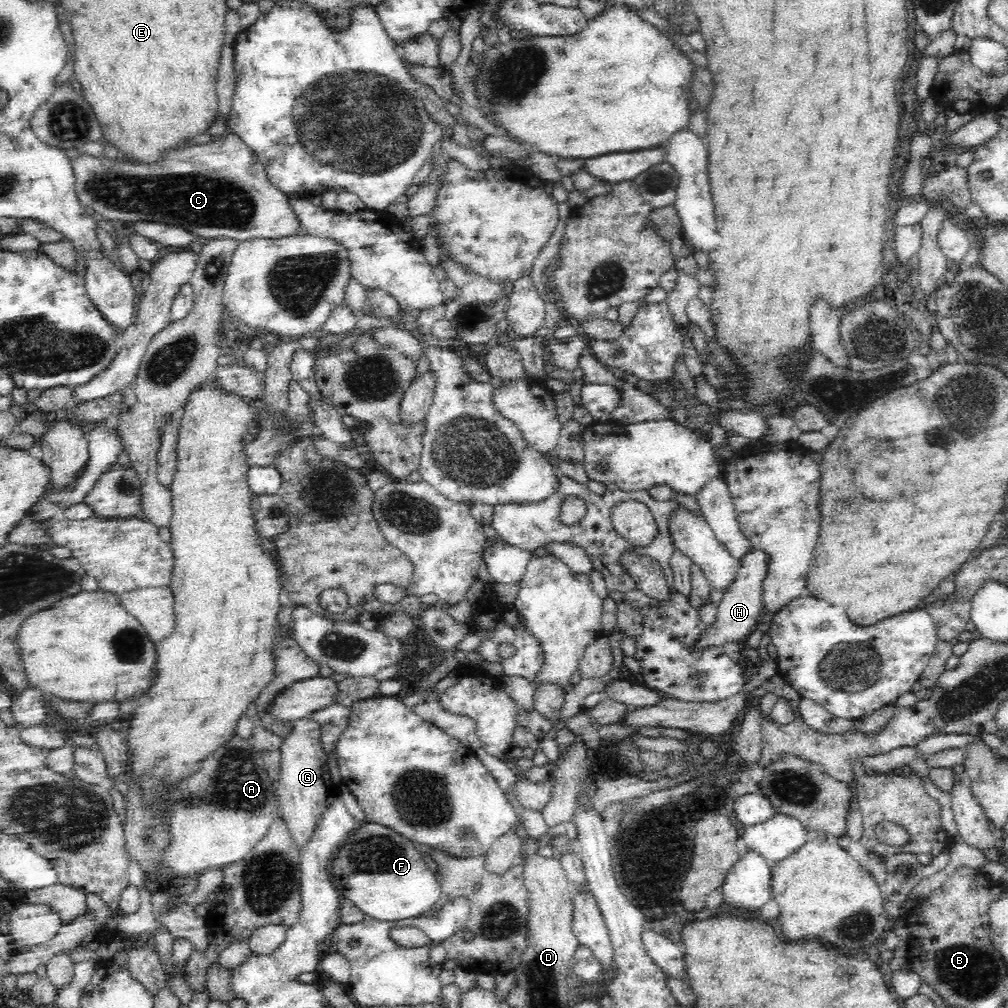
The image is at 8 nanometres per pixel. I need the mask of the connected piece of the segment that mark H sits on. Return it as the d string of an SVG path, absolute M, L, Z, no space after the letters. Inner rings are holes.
M750 547L738 562L740 564L736 578L732 580L732 584L729 585L724 597L718 603L715 624L710 626L704 635L700 636L700 642L696 646L698 649L708 645L722 648L723 644L728 642L744 644L746 636L749 636L763 619L762 592L764 580L769 574L769 555L764 549Z

